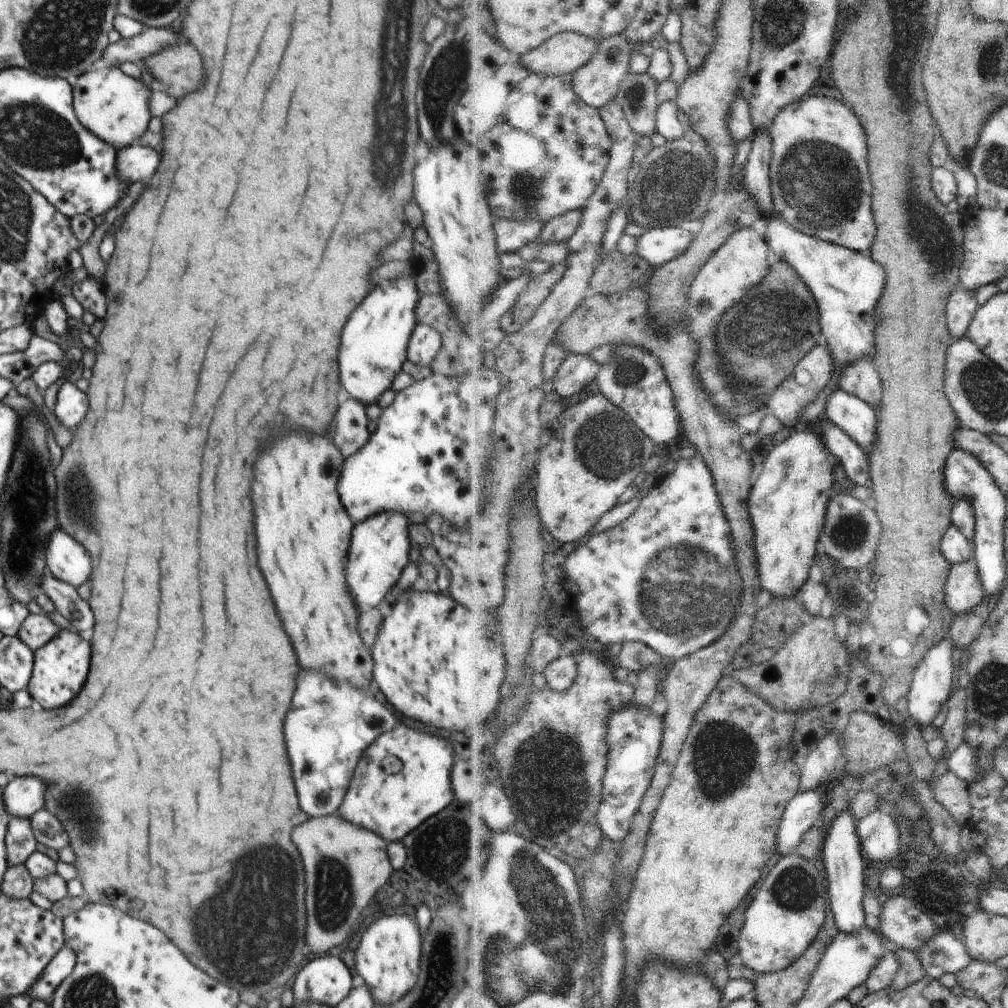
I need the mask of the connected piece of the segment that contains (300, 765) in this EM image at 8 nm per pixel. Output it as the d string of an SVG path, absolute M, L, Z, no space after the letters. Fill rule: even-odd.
M302 670L298 674L298 688L292 698L292 708L284 722L284 742L296 782L300 808L308 816L334 815L344 801L355 769L364 752L377 740L378 736L396 726L394 714L376 698L366 696L362 690L347 681L336 681L325 673Z

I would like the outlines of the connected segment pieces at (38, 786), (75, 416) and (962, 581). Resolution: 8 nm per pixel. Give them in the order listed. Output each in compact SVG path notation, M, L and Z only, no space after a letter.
M22 776L11 777L9 784L2 790L3 800L6 811L11 817L31 817L45 808L45 795L47 792L46 784L39 777Z
M67 381L59 390L54 408L55 418L60 425L74 430L88 412L88 398L76 385Z
M974 557L952 566L948 586L945 588L948 608L961 616L977 608L984 602L984 598L984 588L977 574L977 562Z

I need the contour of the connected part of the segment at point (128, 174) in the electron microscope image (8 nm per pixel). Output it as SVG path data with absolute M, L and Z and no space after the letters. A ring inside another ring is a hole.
M140 141L117 150L117 174L126 182L148 182L160 164L160 152L140 146Z

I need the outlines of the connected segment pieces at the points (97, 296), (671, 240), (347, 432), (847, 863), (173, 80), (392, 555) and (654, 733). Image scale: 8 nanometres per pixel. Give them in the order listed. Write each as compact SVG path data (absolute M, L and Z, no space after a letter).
M87 277L82 282L73 284L70 293L72 297L82 306L84 311L88 311L96 317L96 321L90 327L90 333L97 338L100 330L104 326L106 318L106 294L104 294L104 278L94 279Z
M679 226L650 228L638 237L637 254L654 268L664 267L693 246L697 235Z
M346 400L336 412L336 444L346 458L359 452L369 440L368 418L364 404L358 400Z
M852 810L844 812L832 826L830 835L825 842L825 862L827 865L830 895L836 925L844 933L860 933L867 925L865 899L867 896L866 882L869 878L870 864L863 851L863 841L859 836L859 824Z
M188 42L176 48L166 48L163 52L150 56L140 67L150 69L153 77L166 85L166 93L174 98L188 96L204 86L204 64L194 46Z
M381 513L355 526L350 540L348 564L346 564L346 584L356 608L378 608L384 596L400 579L404 568L409 564L409 522L399 513Z
M632 702L621 712L615 712L609 724L611 754L603 783L599 820L607 837L613 842L624 844L633 832L637 815L641 812L643 801L657 772L665 741L665 716L658 716L651 709L634 707Z

